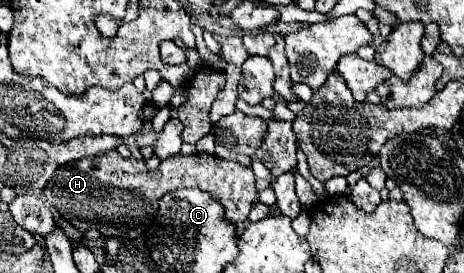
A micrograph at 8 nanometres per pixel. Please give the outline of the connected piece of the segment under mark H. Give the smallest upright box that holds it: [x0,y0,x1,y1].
[45,150,257,240]

